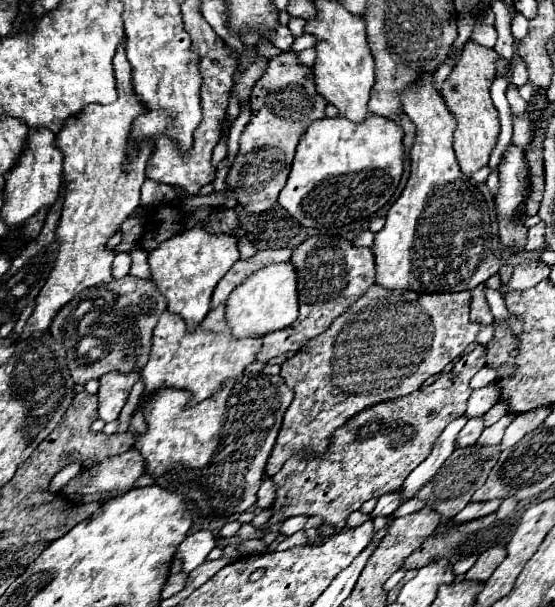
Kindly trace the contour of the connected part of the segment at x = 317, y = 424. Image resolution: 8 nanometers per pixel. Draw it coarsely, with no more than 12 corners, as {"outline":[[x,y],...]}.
{"outline":[[373,284],[281,376],[265,476],[473,346],[471,292]]}

